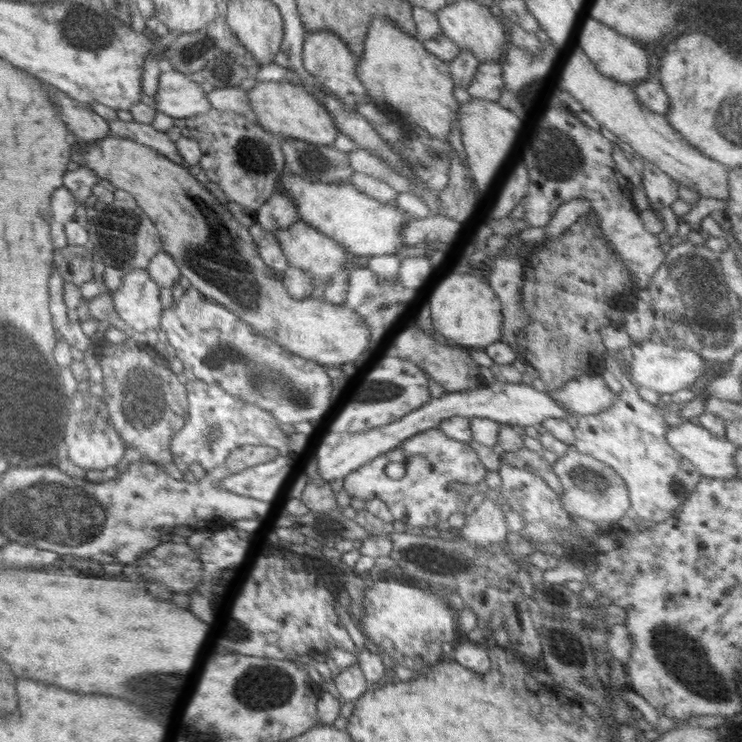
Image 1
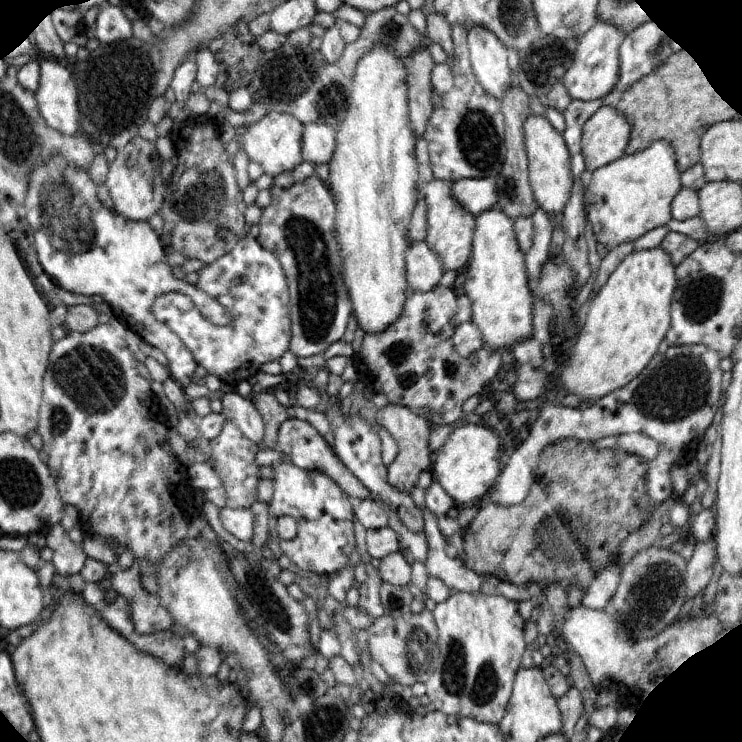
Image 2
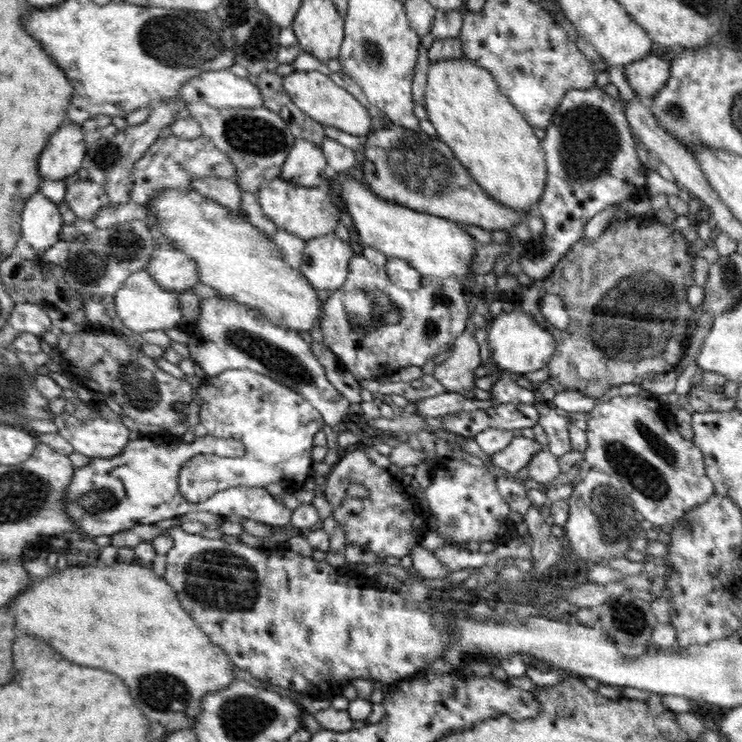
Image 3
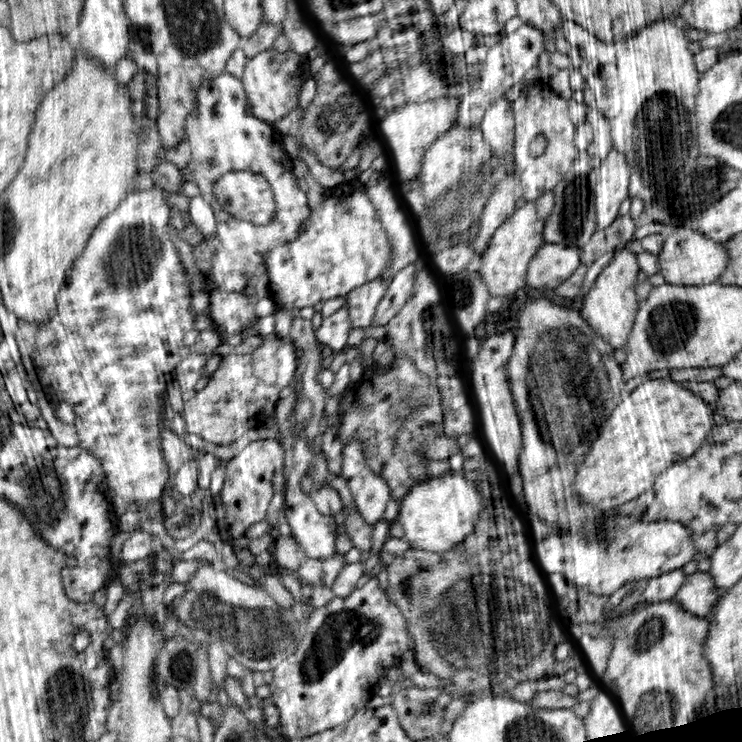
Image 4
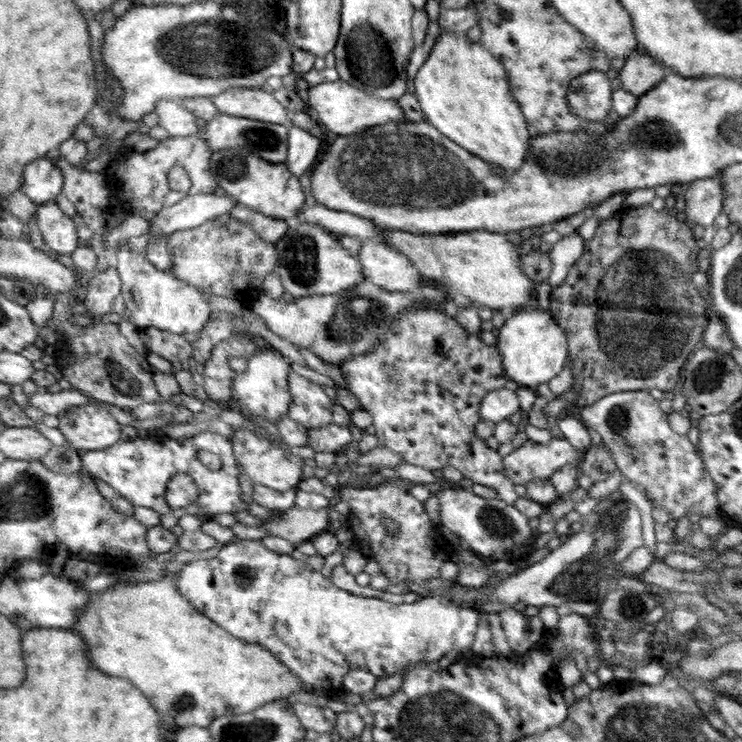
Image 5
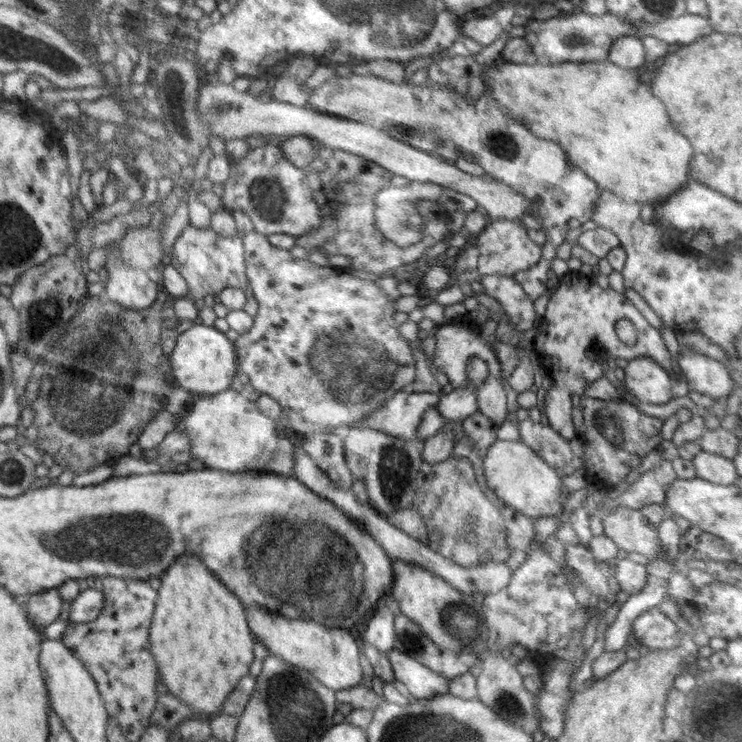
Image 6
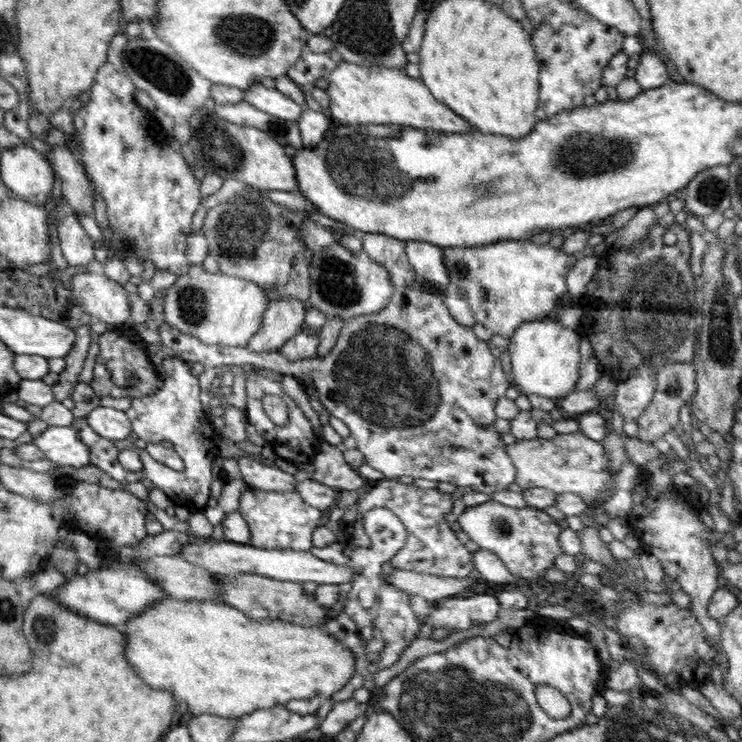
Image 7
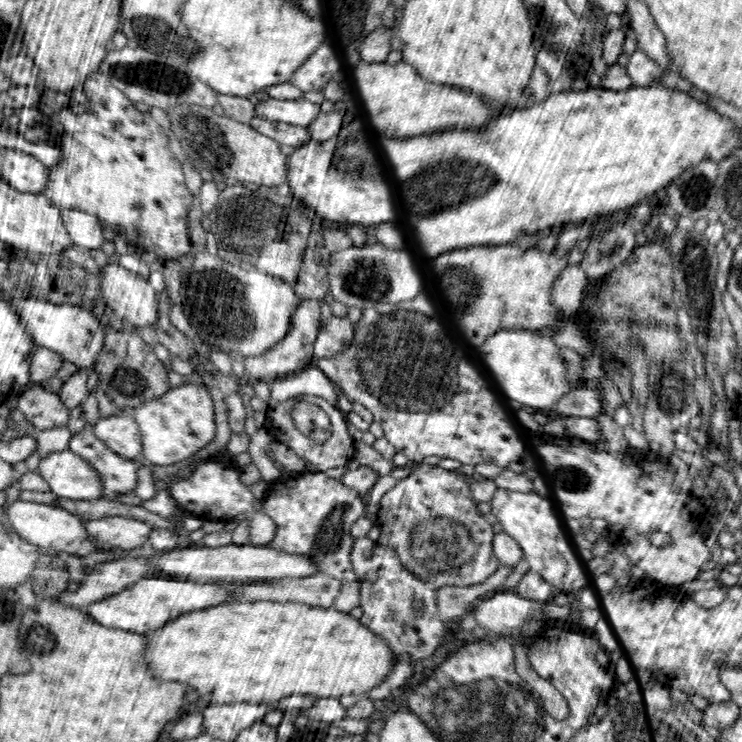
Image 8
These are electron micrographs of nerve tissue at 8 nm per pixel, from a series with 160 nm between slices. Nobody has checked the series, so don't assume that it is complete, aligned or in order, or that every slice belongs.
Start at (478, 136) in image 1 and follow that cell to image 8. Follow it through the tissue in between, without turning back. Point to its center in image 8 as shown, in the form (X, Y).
(465, 20)

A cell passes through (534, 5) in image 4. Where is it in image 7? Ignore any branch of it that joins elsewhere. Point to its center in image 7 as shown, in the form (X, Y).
(25, 173)

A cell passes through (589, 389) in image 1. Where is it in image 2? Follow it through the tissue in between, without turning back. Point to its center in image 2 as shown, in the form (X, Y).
(452, 572)

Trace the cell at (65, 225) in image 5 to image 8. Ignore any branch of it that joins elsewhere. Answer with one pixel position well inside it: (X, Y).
(84, 228)

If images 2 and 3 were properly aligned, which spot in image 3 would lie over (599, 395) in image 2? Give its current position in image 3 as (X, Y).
(542, 218)

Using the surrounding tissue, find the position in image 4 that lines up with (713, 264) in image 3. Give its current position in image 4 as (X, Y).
(555, 683)

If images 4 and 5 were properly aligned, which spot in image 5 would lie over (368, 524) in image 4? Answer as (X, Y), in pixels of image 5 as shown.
(525, 408)

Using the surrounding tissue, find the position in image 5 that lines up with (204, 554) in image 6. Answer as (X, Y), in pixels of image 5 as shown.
(490, 157)

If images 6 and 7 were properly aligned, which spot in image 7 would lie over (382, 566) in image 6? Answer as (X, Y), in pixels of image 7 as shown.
(320, 186)

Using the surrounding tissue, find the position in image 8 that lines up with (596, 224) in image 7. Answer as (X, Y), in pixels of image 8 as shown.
(574, 230)

